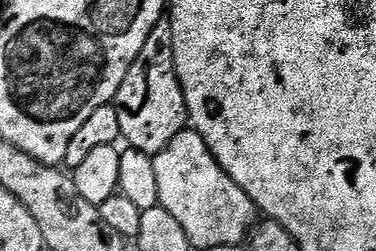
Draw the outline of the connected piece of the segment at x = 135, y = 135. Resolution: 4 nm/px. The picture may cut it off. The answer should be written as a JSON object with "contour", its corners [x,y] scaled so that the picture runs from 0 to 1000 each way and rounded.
{"contour":[[[439,64],[407,108],[303,394],[327,562],[404,625],[441,594],[468,534],[497,514],[503,490],[497,406],[465,279],[463,191],[457,96]]]}

